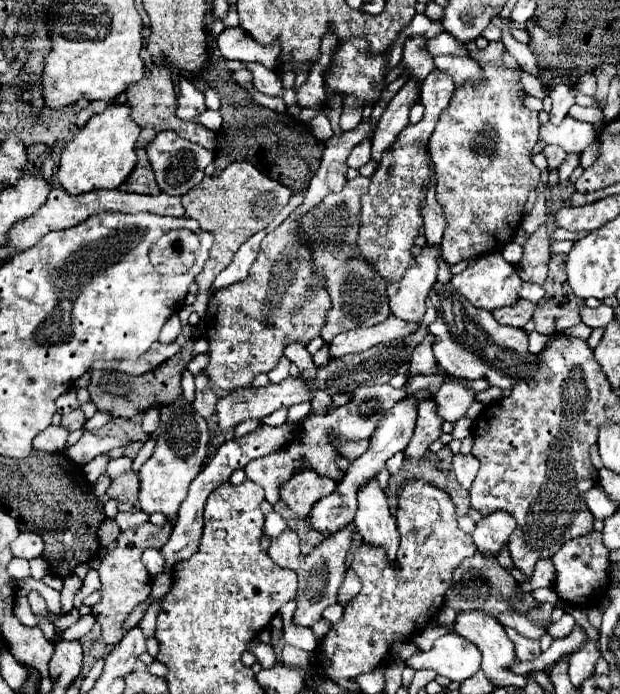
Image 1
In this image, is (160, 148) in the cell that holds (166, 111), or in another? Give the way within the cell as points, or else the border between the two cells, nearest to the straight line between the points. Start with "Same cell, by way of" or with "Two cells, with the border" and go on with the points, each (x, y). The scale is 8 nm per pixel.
Two cells, with the border (146, 150), (160, 132), (172, 129), (182, 138), (191, 140), (196, 144), (201, 144), (208, 150), (215, 151)

